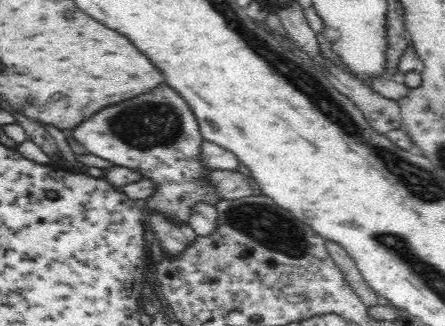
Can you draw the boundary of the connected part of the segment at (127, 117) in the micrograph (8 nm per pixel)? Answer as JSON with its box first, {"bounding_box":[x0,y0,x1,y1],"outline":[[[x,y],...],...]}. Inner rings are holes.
{"bounding_box":[67,84,220,223],"outline":[[[158,84],[147,92],[101,107],[97,112],[84,117],[71,128],[67,128],[67,131],[73,140],[83,144],[91,154],[107,158],[115,165],[141,169],[141,176],[151,177],[156,184],[153,202],[158,206],[157,210],[165,213],[169,219],[174,216],[177,223],[189,222],[191,208],[197,202],[213,204],[220,198],[212,192],[212,188],[202,178],[202,174],[210,168],[198,161],[198,142],[203,138],[196,131],[196,122],[191,115],[191,110],[179,94],[173,92],[167,84]]]}

